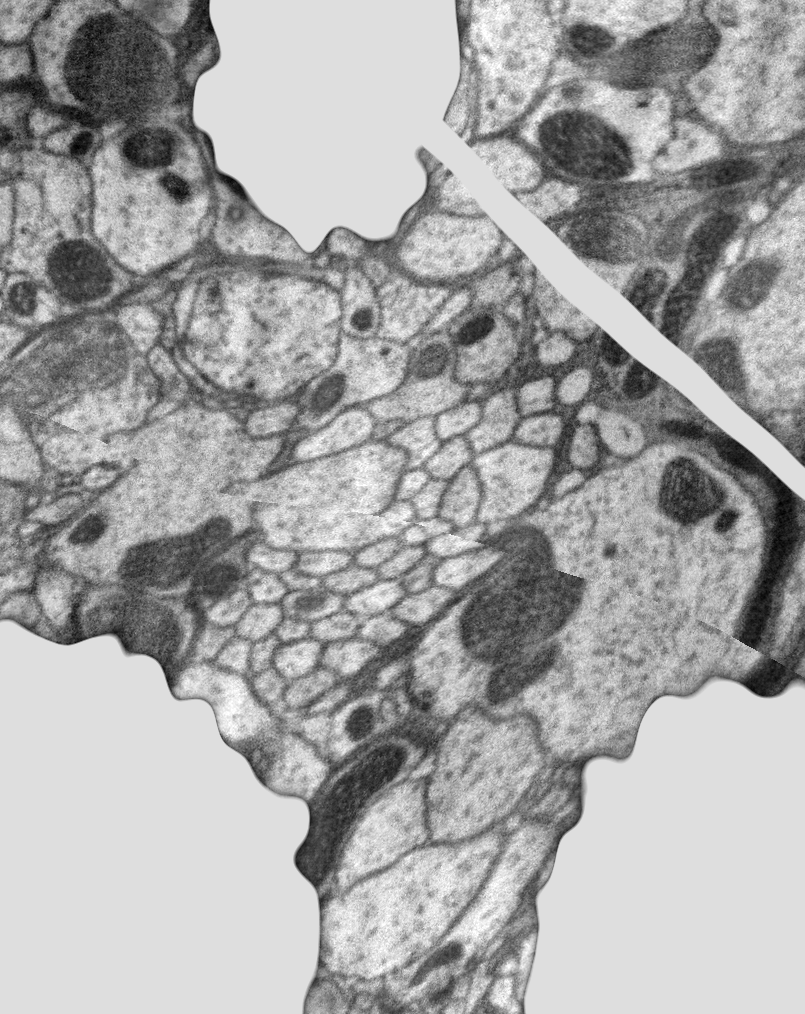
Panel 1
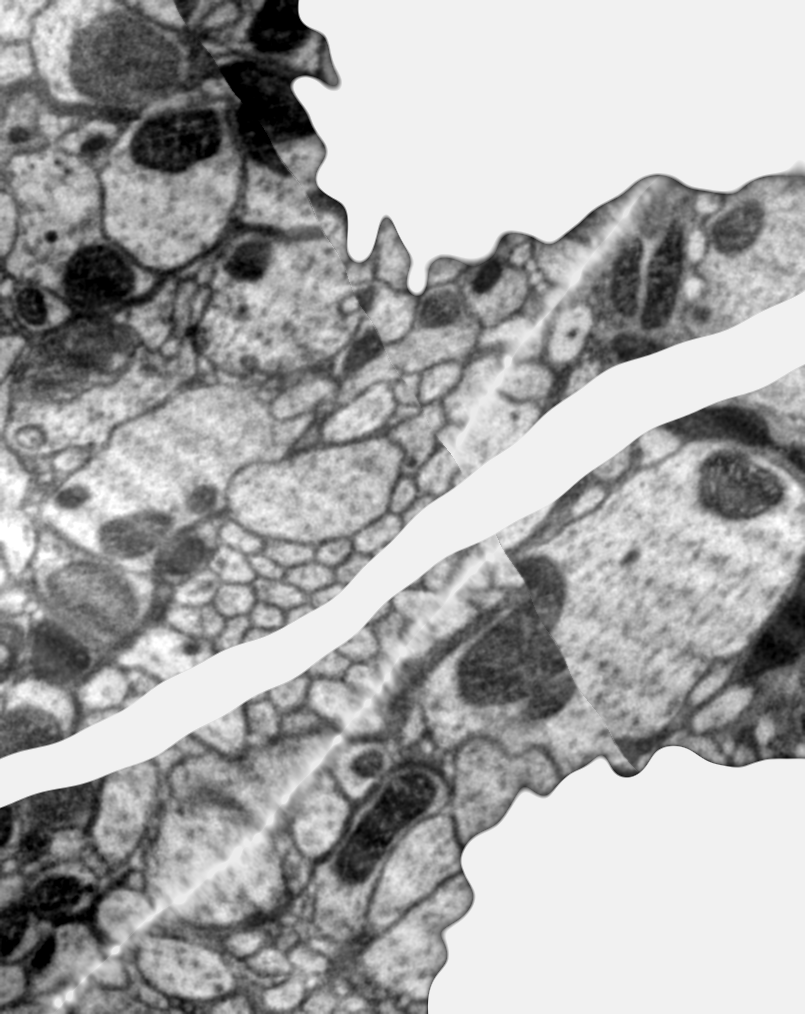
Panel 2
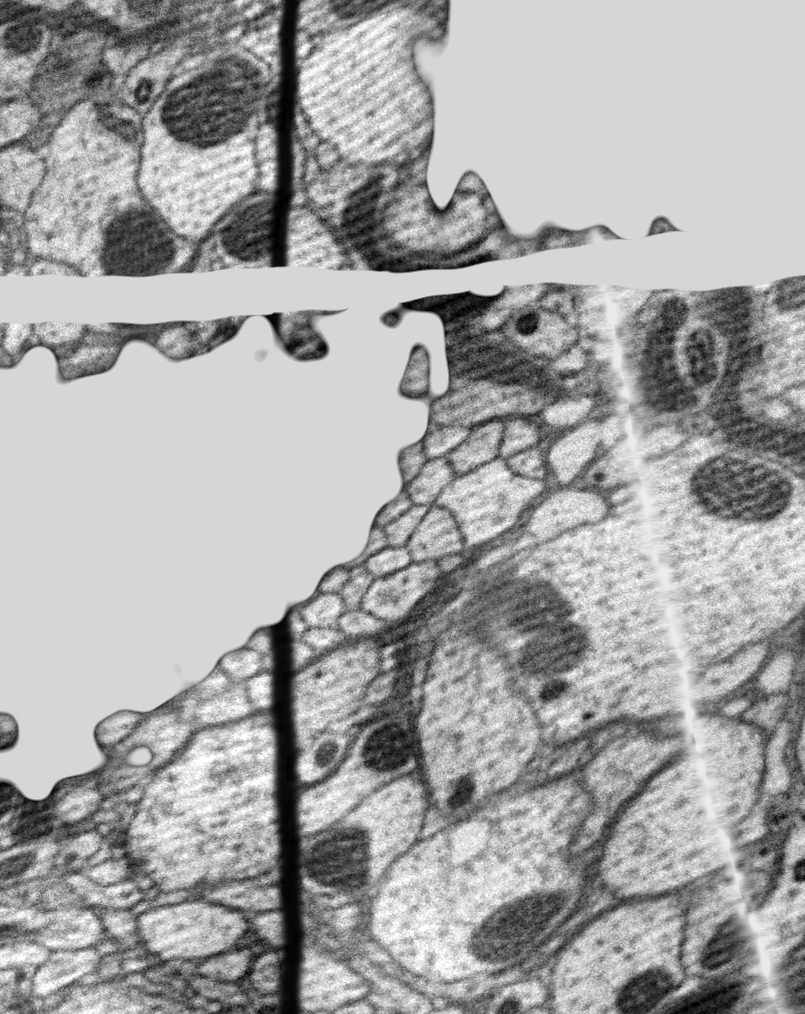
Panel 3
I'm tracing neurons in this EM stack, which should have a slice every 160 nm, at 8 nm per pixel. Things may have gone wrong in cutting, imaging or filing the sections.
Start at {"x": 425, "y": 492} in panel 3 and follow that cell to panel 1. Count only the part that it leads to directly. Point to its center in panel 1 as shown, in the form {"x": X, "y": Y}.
{"x": 447, "y": 463}

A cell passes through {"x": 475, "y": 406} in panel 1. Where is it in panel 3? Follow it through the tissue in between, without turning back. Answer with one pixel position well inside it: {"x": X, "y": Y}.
{"x": 440, "y": 445}

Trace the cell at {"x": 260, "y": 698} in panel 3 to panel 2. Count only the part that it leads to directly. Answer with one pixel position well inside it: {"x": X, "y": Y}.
{"x": 264, "y": 719}

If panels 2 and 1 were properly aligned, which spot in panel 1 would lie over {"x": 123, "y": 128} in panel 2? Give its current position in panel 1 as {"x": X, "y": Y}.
{"x": 113, "y": 121}

